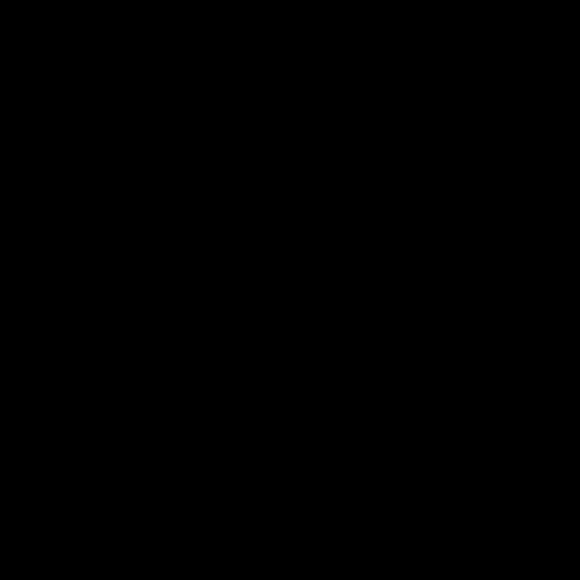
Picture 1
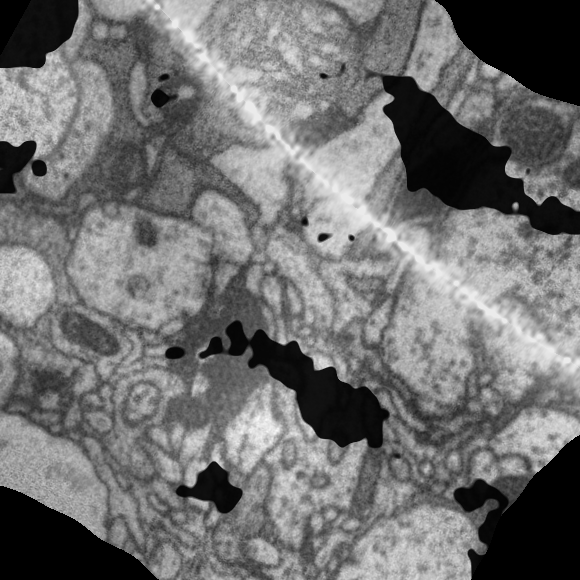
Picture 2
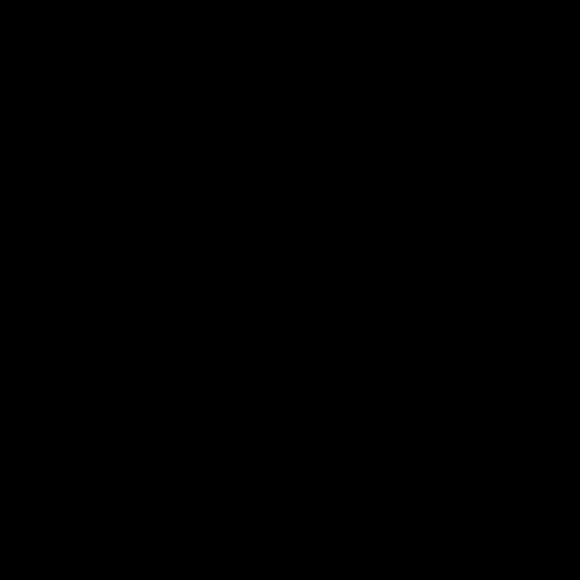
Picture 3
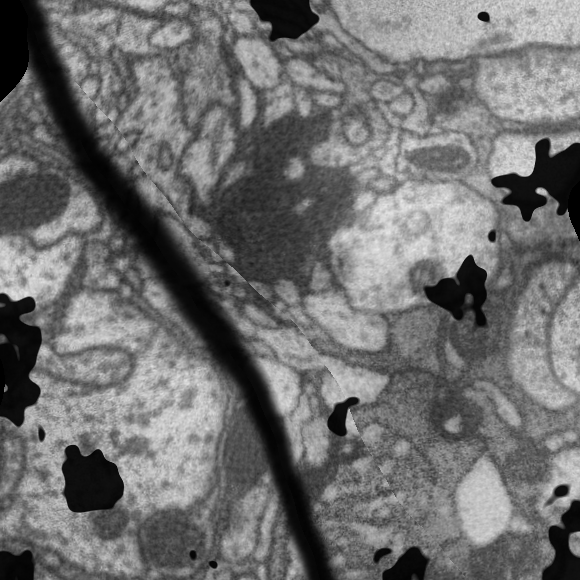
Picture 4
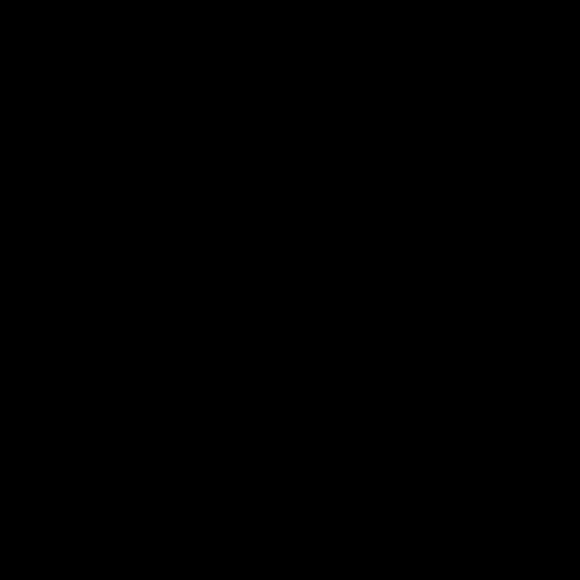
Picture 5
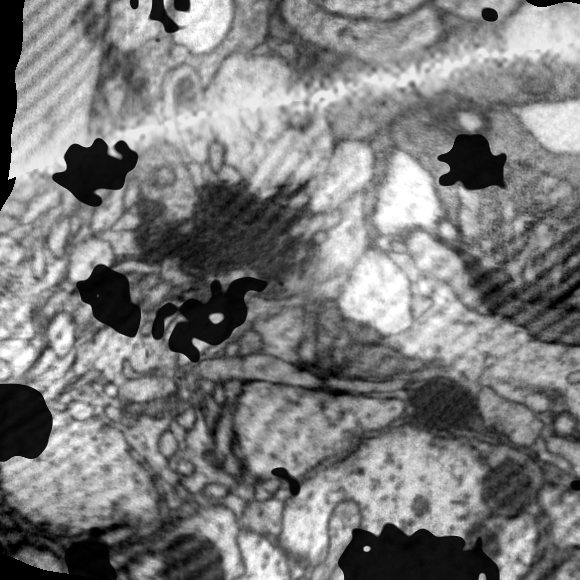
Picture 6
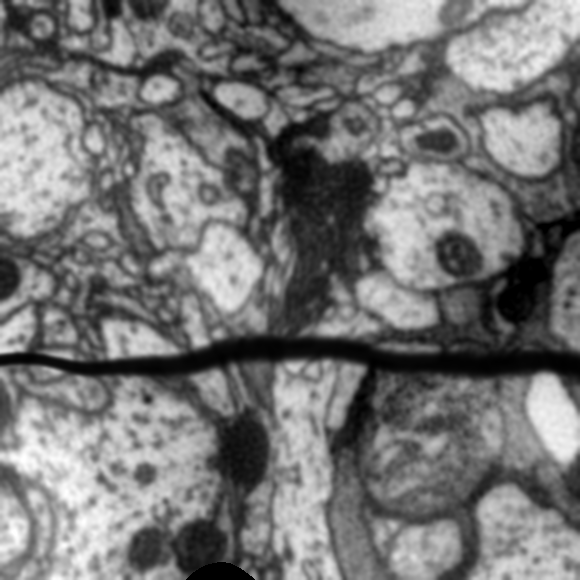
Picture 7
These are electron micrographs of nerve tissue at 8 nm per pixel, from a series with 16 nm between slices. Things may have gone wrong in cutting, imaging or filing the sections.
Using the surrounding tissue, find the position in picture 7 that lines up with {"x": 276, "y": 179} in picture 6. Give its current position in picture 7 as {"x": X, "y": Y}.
{"x": 383, "y": 233}

